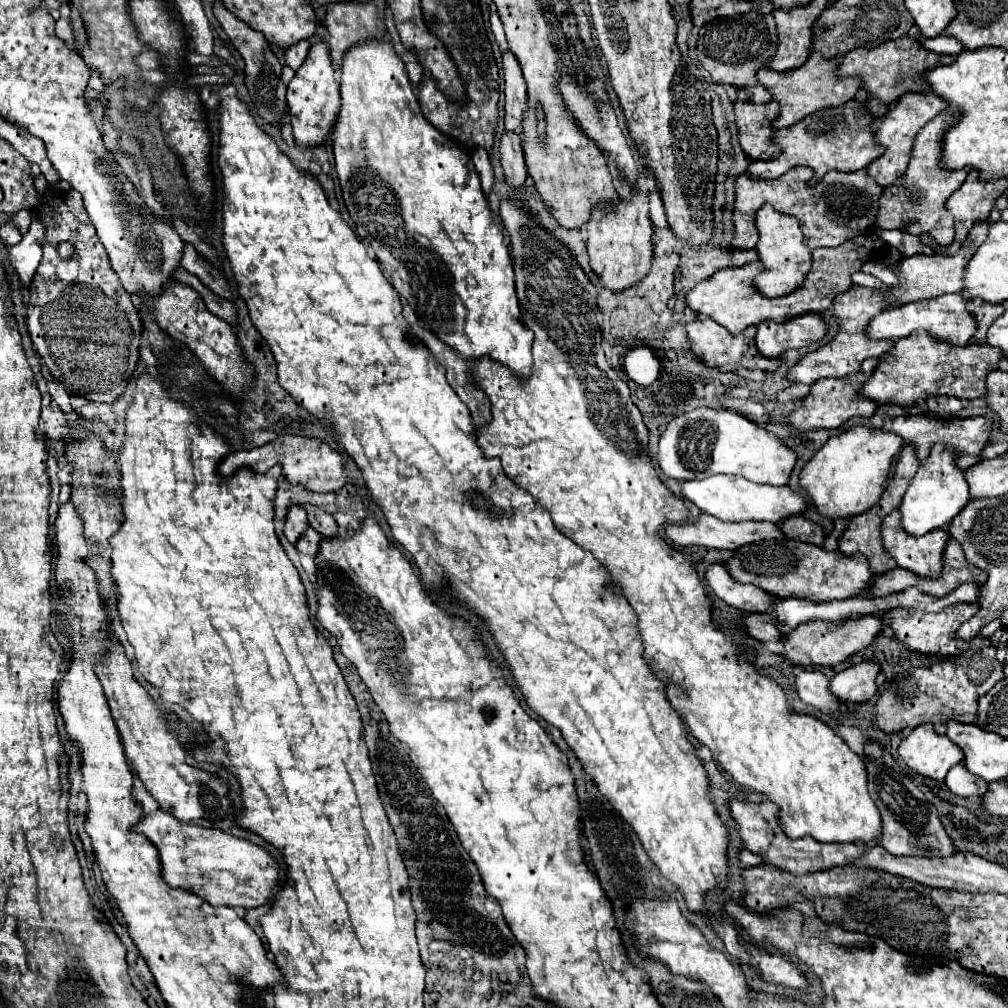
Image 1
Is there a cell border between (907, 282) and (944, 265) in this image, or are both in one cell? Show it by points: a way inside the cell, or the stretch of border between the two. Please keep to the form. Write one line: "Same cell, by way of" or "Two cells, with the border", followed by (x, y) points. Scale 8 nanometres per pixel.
Same cell, by way of (924, 268)

